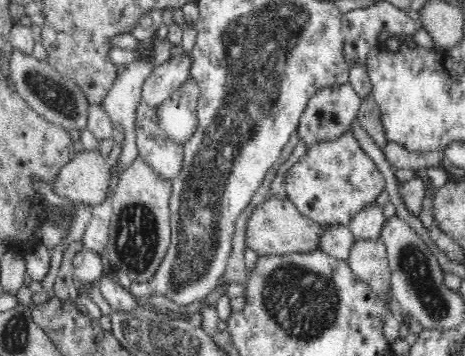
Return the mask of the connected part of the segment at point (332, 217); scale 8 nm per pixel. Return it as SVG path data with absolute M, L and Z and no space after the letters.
M352 131L344 132L334 139L319 139L314 146L292 166L286 192L291 204L302 216L320 225L348 225L350 219L362 208L374 204L384 190L384 176Z

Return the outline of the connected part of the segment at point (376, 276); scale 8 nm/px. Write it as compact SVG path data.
M356 239L350 249L347 262L352 272L370 285L371 292L384 307L392 302L389 260L387 249L381 239Z

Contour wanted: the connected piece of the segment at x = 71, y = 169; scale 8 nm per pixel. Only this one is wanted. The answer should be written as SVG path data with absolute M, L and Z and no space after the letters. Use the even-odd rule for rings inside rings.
M116 148L104 158L98 150L80 151L58 174L54 192L84 206L103 203L113 187L109 172L118 153Z

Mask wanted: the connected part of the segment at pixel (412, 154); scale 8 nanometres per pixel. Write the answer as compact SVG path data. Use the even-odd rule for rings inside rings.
M388 142L382 152L394 170L440 167L446 164L443 151L408 151L396 142Z

